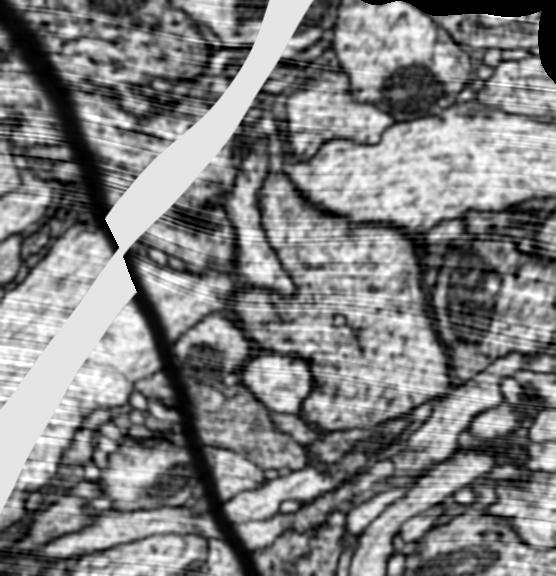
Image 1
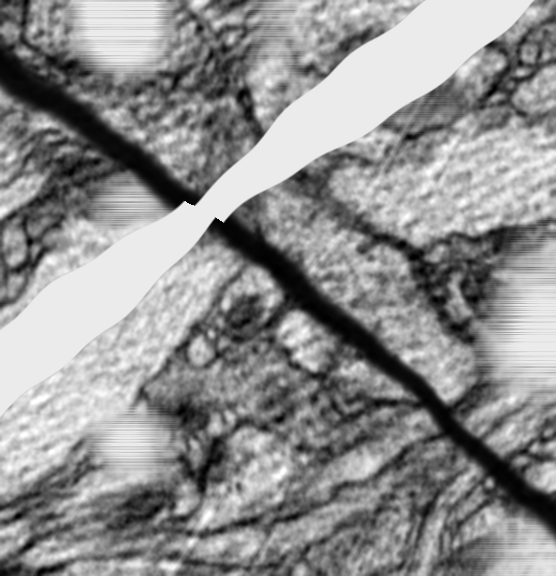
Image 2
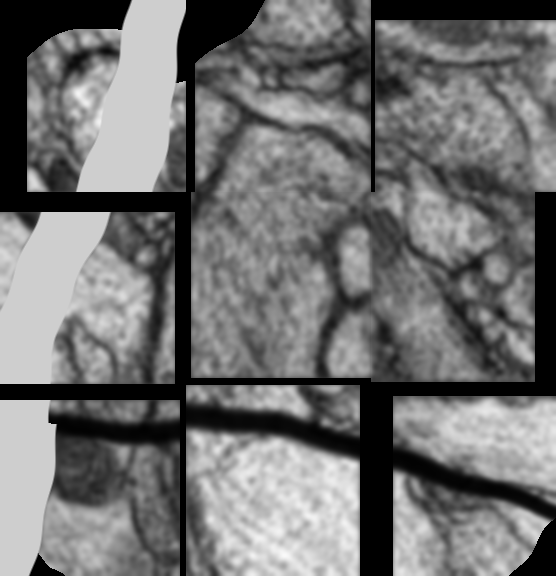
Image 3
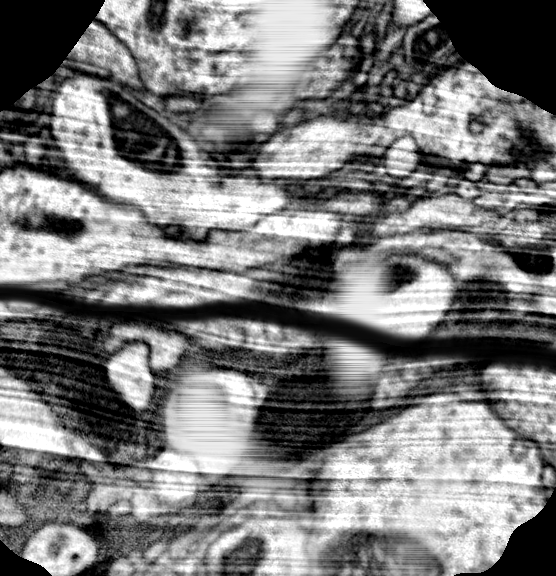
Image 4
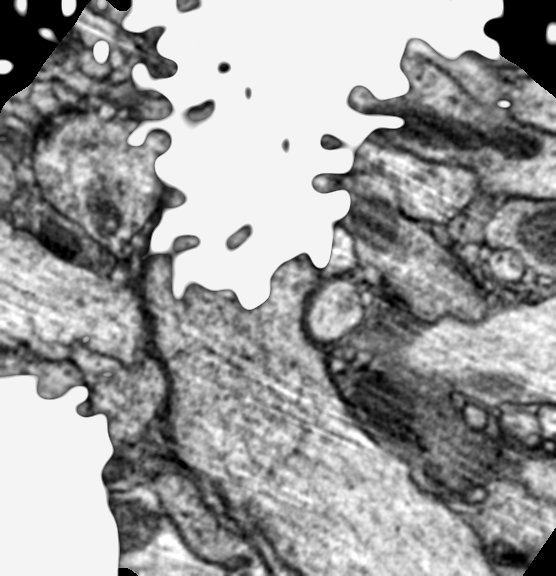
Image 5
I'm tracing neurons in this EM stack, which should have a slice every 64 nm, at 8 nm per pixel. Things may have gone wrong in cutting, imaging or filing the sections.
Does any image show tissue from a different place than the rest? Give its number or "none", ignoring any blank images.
4

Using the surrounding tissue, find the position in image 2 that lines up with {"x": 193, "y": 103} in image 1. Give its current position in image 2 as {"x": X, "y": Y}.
{"x": 191, "y": 97}

